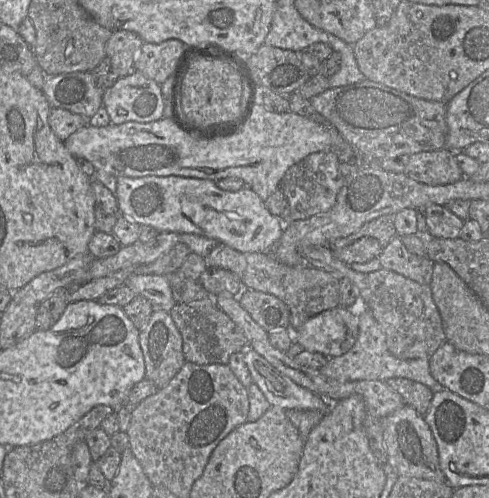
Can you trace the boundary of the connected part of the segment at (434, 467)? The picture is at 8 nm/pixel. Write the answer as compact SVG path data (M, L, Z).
M412 406L403 407L382 419L384 443L387 449L388 469L392 469L399 476L411 476L421 479L445 482L438 455L437 442L427 424L425 417Z

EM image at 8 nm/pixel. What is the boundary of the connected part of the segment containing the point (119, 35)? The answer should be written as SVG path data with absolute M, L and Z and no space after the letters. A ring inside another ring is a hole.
M118 30L106 44L106 56L110 59L114 73L125 77L135 70L135 60L144 41L132 31Z

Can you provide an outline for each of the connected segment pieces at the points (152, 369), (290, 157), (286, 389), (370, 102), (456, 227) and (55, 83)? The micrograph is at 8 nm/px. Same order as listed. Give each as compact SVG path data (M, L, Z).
M155 309L148 324L140 330L139 343L144 357L145 379L162 389L186 362L182 336L169 312Z
M263 104L253 107L250 117L237 133L214 140L199 140L181 130L171 118L162 118L149 123L135 121L120 125L110 124L105 127L95 127L89 123L71 134L65 141L66 149L75 158L90 161L96 170L103 170L116 177L143 176L182 176L197 179L219 181L224 178L238 178L244 181L259 197L267 198L279 188L279 184L287 170L310 154L331 149L331 136L327 129L317 122L293 113L275 113L269 111Z
M252 348L244 351L244 361L252 381L258 385L271 406L284 410L329 410L331 402L325 397L297 384Z
M367 78L329 88L312 97L310 102L350 146L356 147L371 161L439 150L446 145L447 103L417 98Z
M431 204L423 209L431 237L455 239L460 236L464 220L445 205Z
M91 72L47 76L42 91L51 108L62 108L90 119L103 105L103 93Z

